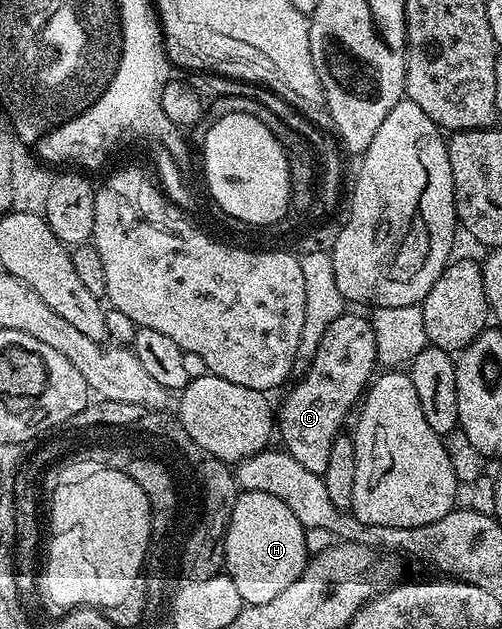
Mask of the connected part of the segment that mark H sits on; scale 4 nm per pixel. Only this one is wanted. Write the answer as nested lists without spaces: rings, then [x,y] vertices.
[[[242,490],[236,500],[236,508],[232,508],[230,523],[226,529],[226,565],[225,573],[229,574],[232,584],[240,591],[243,603],[248,606],[268,604],[275,596],[280,596],[284,588],[304,572],[308,561],[306,548],[306,527],[296,520],[292,508],[284,504],[284,500],[276,500],[276,496],[268,496],[268,492],[252,492]]]

